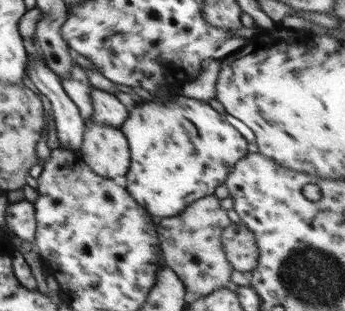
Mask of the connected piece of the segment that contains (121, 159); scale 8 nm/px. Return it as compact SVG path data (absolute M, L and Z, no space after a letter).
M101 124L86 125L79 153L83 162L104 178L124 176L131 162L125 134L119 128Z

